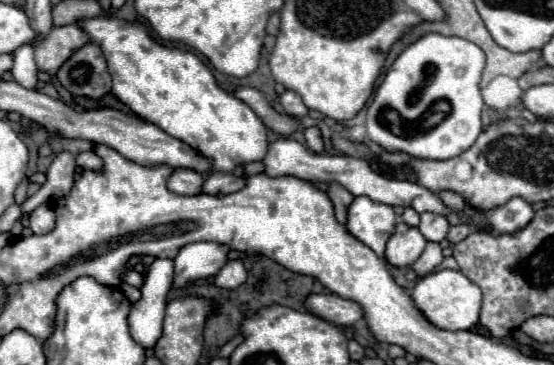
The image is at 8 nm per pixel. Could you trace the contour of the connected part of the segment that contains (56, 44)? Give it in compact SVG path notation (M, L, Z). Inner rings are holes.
M62 25L54 27L48 37L38 41L34 45L34 55L36 55L36 65L44 73L56 73L58 67L82 45L88 43L88 33L78 25Z

